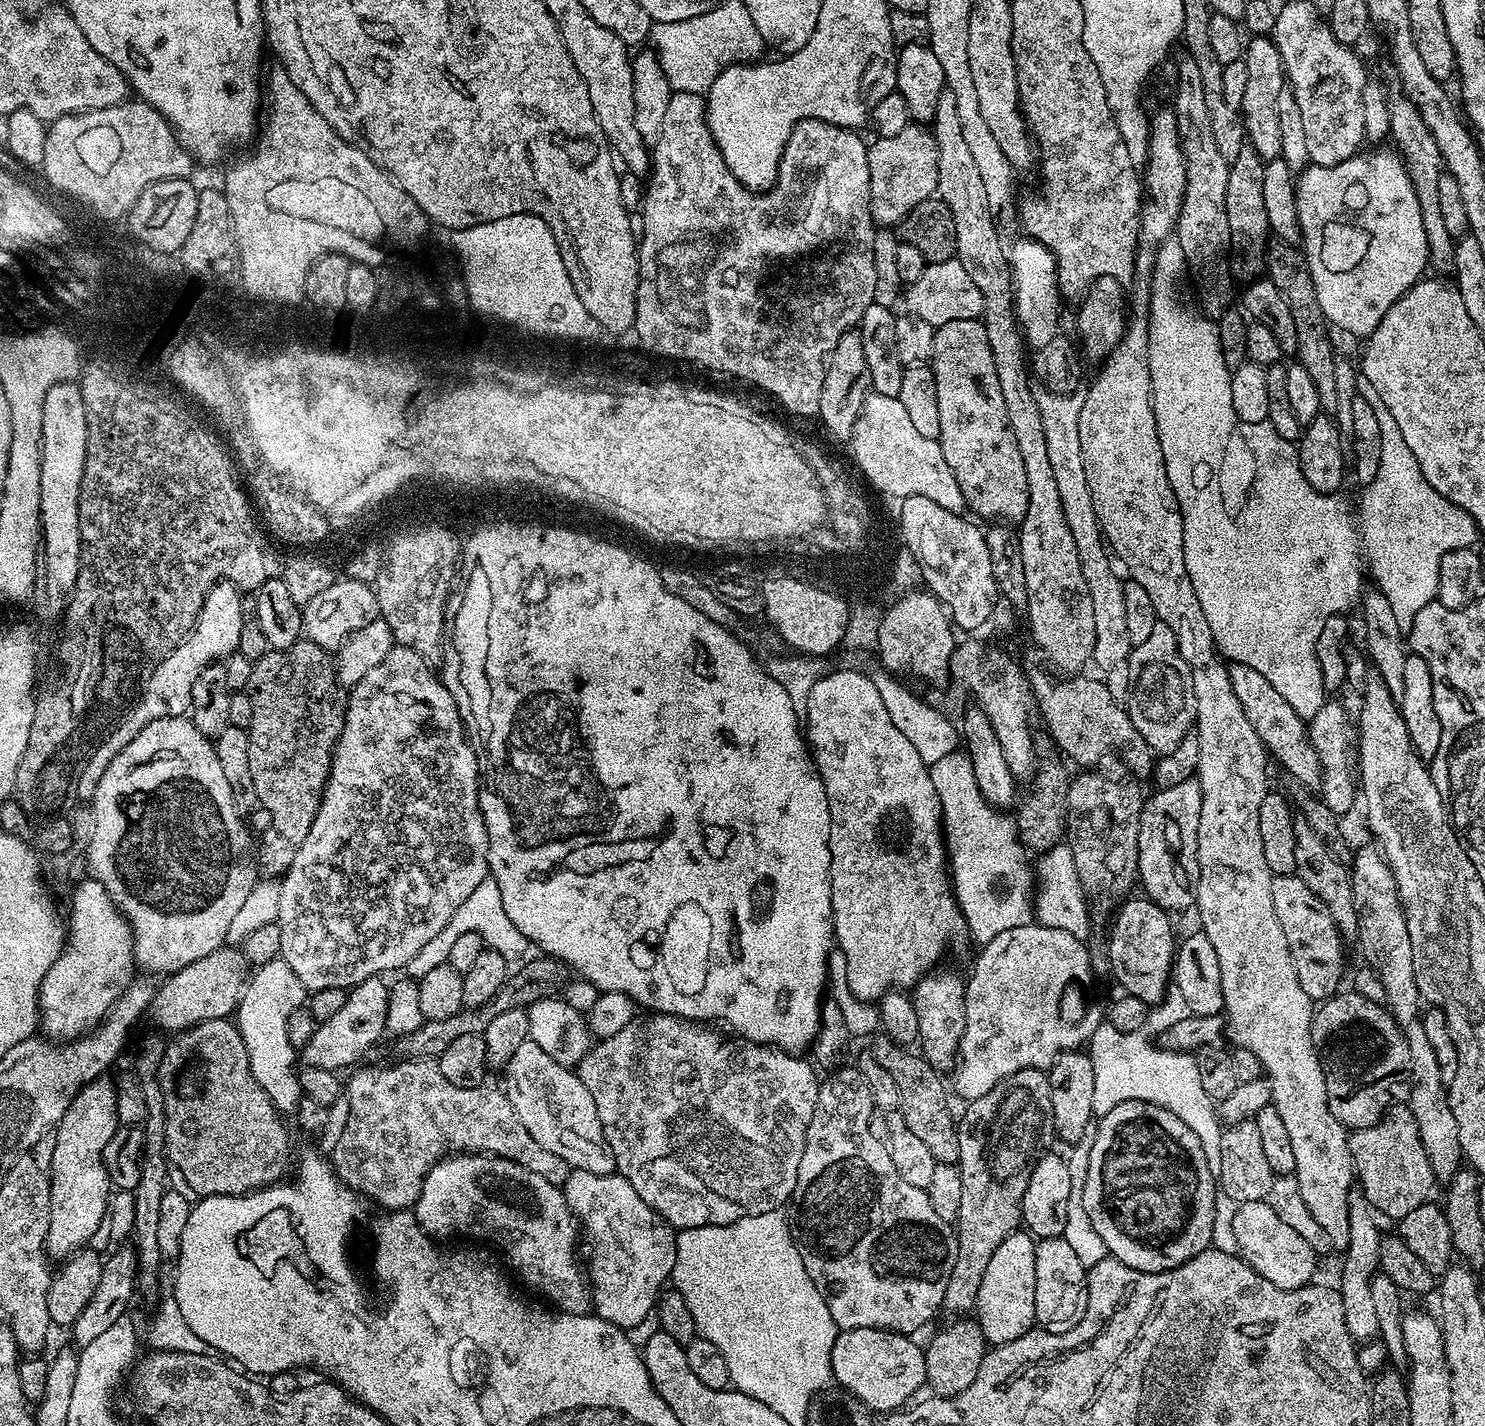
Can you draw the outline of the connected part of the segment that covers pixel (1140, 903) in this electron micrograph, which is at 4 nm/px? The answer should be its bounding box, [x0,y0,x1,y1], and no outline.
[1107,898,1178,1006]

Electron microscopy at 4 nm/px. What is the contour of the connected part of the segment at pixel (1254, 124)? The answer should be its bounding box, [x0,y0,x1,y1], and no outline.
[1239,34,1286,162]

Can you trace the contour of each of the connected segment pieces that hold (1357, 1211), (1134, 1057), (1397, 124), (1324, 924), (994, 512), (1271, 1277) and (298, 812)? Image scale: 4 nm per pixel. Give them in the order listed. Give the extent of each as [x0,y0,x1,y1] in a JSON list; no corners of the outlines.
[[1338,1190,1388,1374],[1086,1026,1224,1174],[1388,94,1456,273],[1270,874,1346,1002],[930,319,1030,522],[1234,1200,1318,1290],[246,638,346,878]]

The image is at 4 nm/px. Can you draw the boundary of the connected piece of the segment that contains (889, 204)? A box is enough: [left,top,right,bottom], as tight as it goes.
[868,122,939,226]

